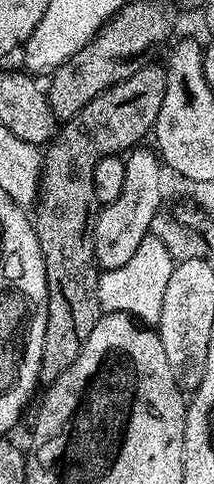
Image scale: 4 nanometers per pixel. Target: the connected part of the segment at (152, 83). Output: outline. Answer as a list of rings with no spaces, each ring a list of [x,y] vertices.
[[[141,64],[134,75],[102,91],[76,115],[65,120],[42,153],[34,224],[46,263],[46,335],[42,335],[39,373],[39,380],[44,383],[56,381],[58,375],[70,367],[78,351],[82,351],[94,323],[102,316],[98,299],[100,273],[92,234],[92,205],[97,204],[94,167],[98,159],[123,154],[153,132],[162,107],[162,95],[166,95],[166,75],[159,64],[148,64]]]

